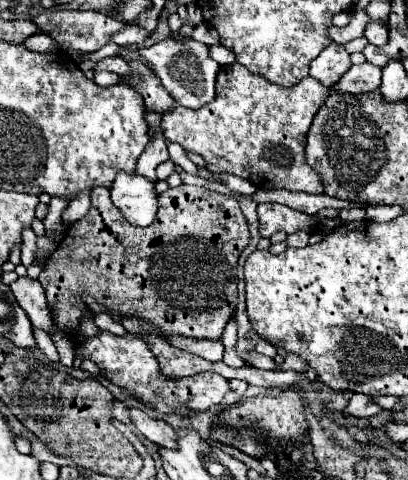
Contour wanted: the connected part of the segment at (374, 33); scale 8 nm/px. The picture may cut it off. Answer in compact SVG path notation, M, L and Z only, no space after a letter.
M372 20L372 22L368 24L364 36L368 38L370 44L374 44L374 46L384 46L384 44L388 42L388 28L386 28L382 22L374 22L374 20Z

